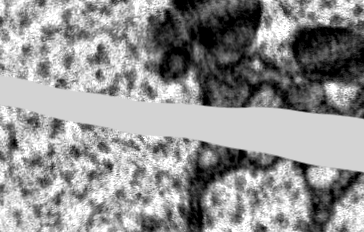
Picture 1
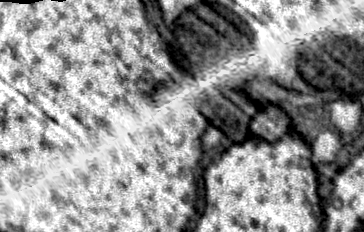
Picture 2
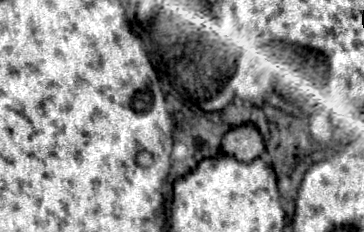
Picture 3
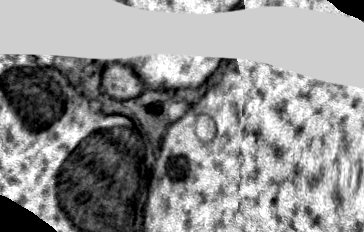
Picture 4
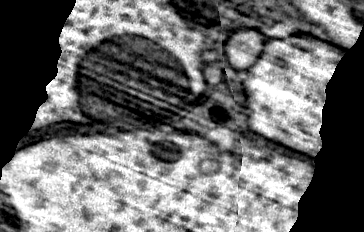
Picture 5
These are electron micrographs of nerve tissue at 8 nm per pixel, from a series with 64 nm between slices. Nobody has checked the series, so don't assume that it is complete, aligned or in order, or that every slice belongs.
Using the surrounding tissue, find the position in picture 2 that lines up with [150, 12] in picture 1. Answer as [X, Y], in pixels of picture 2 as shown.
[141, 47]

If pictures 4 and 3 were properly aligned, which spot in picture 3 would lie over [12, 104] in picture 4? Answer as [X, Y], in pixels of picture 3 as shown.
[296, 50]

